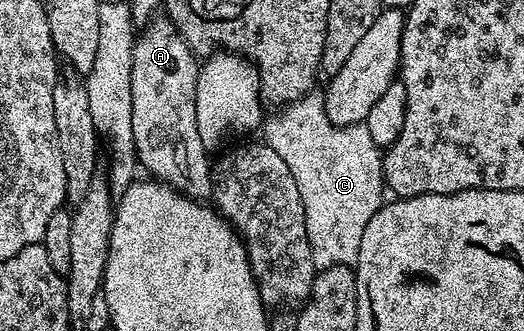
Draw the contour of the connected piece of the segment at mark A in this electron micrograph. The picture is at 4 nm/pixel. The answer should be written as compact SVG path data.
M166 17L152 18L140 31L134 36L132 45L132 127L136 157L142 170L147 170L144 172L148 176L154 177L160 183L166 183L174 191L188 195L190 199L206 200L213 191L213 163L210 158L207 160L209 151L201 143L197 131L197 79L200 60Z

